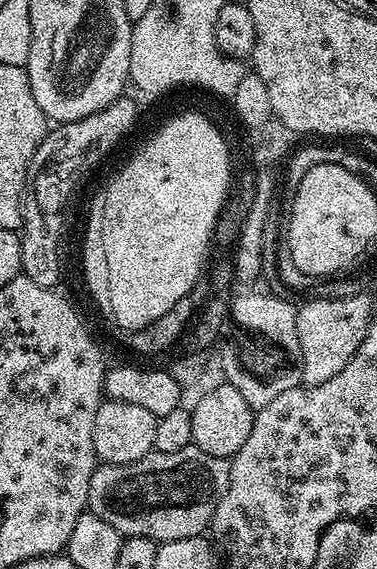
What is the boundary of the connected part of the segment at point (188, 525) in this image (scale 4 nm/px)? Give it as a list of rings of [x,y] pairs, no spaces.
[[[197,446],[177,453],[150,451],[132,463],[96,466],[89,481],[87,510],[107,521],[120,535],[149,537],[160,545],[200,537],[210,528],[211,518],[229,485],[231,459],[213,457]]]

